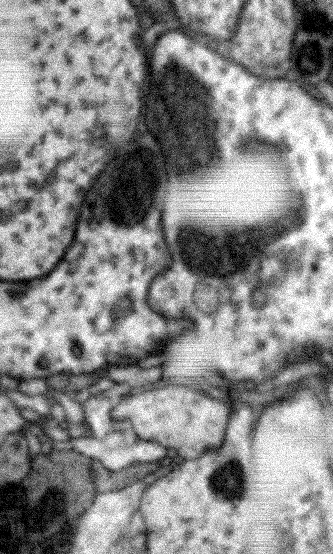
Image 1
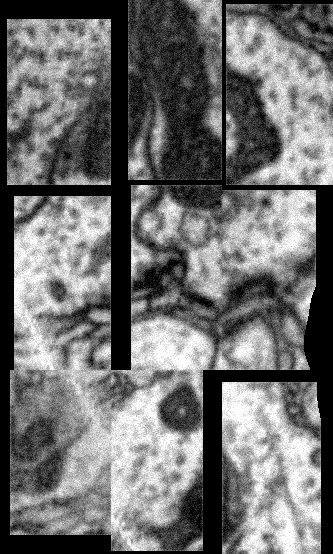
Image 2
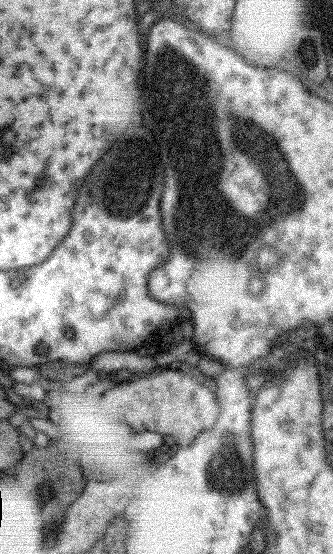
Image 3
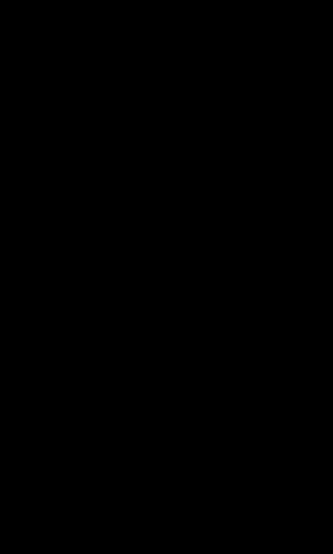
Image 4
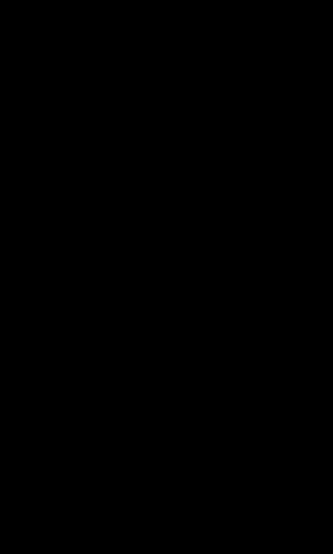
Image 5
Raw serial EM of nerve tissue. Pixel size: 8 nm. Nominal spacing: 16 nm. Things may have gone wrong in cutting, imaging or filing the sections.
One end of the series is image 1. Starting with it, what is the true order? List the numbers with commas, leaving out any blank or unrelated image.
1, 2, 3

